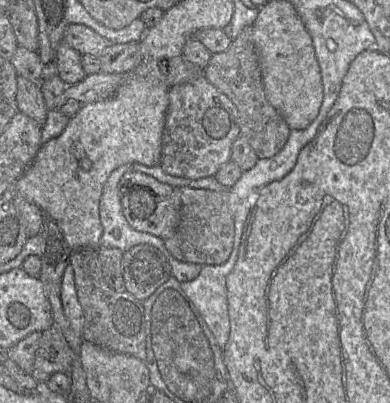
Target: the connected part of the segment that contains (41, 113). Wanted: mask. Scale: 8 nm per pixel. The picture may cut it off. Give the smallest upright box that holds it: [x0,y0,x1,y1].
[16,76,48,126]

